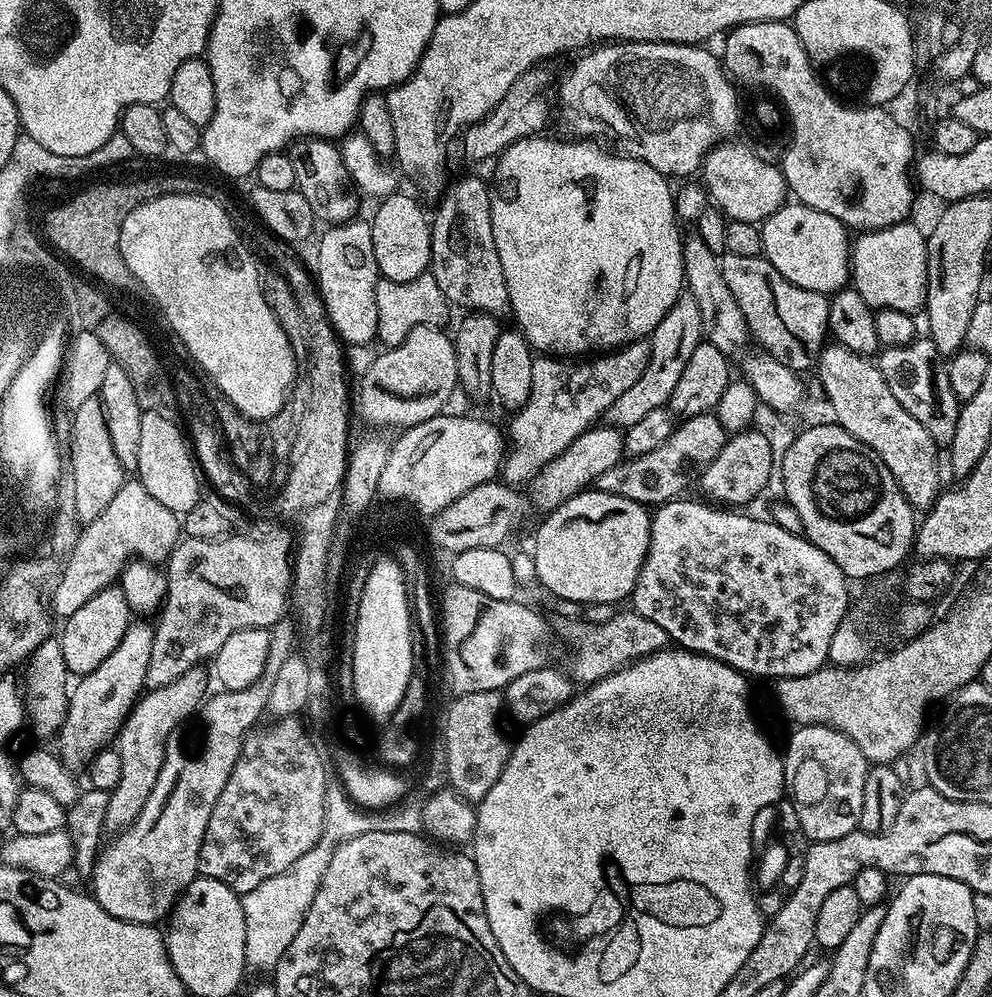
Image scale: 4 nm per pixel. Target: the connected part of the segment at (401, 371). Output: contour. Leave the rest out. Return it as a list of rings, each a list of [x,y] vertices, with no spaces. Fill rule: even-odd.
[[[423,324],[414,326],[410,334],[393,348],[384,348],[375,357],[373,364],[366,374],[359,377],[360,397],[355,397],[354,408],[360,411],[360,416],[368,424],[381,424],[384,428],[396,428],[403,430],[413,428],[416,424],[426,422],[430,418],[441,415],[452,396],[452,391],[457,391],[456,359],[454,358],[454,346],[452,336],[443,332],[443,327],[435,324]]]

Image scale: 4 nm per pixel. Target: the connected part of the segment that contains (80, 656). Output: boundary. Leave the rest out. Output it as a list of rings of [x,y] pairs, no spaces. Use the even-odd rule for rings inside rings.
[[[109,586],[94,598],[90,598],[74,614],[63,621],[64,633],[58,636],[62,646],[62,658],[66,662],[69,673],[77,677],[90,674],[110,655],[110,650],[118,646],[122,634],[130,623],[130,609],[126,602],[126,594],[118,586]]]

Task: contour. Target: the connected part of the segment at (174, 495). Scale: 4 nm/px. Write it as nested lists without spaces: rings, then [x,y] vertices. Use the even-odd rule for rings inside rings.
[[[160,410],[141,411],[142,430],[138,433],[138,454],[134,471],[150,498],[162,502],[162,506],[174,513],[185,514],[199,503],[202,497],[202,476],[185,429],[181,425],[179,428],[170,417],[163,416],[164,414]]]

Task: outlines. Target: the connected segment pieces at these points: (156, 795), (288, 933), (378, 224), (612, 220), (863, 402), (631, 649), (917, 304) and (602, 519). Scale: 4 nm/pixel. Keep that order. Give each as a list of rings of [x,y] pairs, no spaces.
[[[281,618],[268,629],[270,634],[270,654],[266,654],[266,666],[263,678],[252,684],[246,690],[226,692],[217,691],[217,696],[209,695],[204,700],[198,715],[196,725],[192,728],[192,737],[181,748],[169,747],[165,754],[165,763],[158,774],[154,788],[146,798],[141,812],[134,818],[131,825],[119,834],[111,837],[112,841],[103,845],[102,851],[96,857],[90,877],[91,895],[114,918],[122,918],[126,922],[135,924],[155,925],[156,920],[162,921],[176,907],[180,896],[190,886],[192,880],[200,871],[200,851],[206,834],[206,826],[210,822],[210,814],[214,810],[214,802],[218,802],[218,794],[222,794],[222,786],[226,786],[226,778],[234,770],[244,745],[244,737],[261,723],[260,715],[265,715],[272,689],[272,680],[278,674],[278,666],[286,662],[288,656],[293,655],[292,643],[296,640],[297,625],[288,618]]]
[[[340,786],[329,787],[328,815],[324,818],[324,832],[321,834],[319,842],[310,850],[306,850],[306,854],[302,854],[302,858],[298,858],[298,862],[294,862],[294,866],[290,866],[290,870],[282,870],[282,874],[274,874],[274,878],[266,878],[266,882],[262,882],[262,886],[254,886],[254,890],[243,893],[245,965],[249,969],[257,968],[260,972],[268,973],[271,973],[275,969],[276,963],[279,962],[286,950],[286,946],[290,946],[290,942],[294,942],[294,934],[298,934],[298,926],[302,926],[302,922],[306,918],[306,910],[310,910],[310,902],[314,902],[314,894],[318,894],[318,886],[322,882],[322,874],[326,874],[326,866],[330,866],[332,851],[336,849],[337,844],[341,844],[343,840],[348,840],[351,836],[366,834],[374,830],[394,830],[395,832],[414,833],[421,831],[421,805],[419,803],[408,803],[401,802],[387,811],[377,811],[373,814],[371,811],[358,810],[357,806],[345,797],[345,792]]]
[[[397,190],[379,201],[376,213],[370,216],[374,258],[378,262],[381,277],[394,282],[410,282],[423,272],[429,271],[432,263],[432,230],[429,217],[424,216],[420,204],[412,196],[403,196]]]
[[[547,135],[527,136],[514,142],[501,152],[495,161],[496,173],[490,176],[490,218],[494,246],[498,246],[498,258],[502,258],[502,274],[506,278],[510,316],[516,319],[515,327],[523,332],[528,343],[540,354],[551,354],[561,358],[580,358],[585,354],[603,354],[609,350],[623,348],[635,340],[651,336],[667,311],[685,291],[683,266],[683,243],[675,208],[673,185],[669,177],[663,176],[654,166],[621,154],[607,152],[588,140],[547,140]]]
[[[837,342],[825,343],[824,349],[820,351],[820,359],[818,361],[818,373],[820,372],[820,384],[824,387],[824,396],[828,399],[828,404],[832,407],[835,423],[839,424],[840,427],[845,428],[851,436],[858,438],[867,448],[873,448],[876,453],[882,458],[882,462],[890,470],[890,474],[894,474],[894,478],[898,482],[898,486],[902,490],[902,494],[908,500],[908,503],[912,505],[913,509],[917,513],[927,513],[928,509],[934,506],[934,502],[942,491],[942,485],[940,485],[940,464],[942,468],[942,460],[936,457],[938,452],[938,445],[932,441],[930,434],[926,434],[926,429],[918,423],[918,418],[913,418],[912,415],[906,414],[906,410],[902,410],[902,406],[898,406],[898,398],[894,398],[894,394],[890,394],[890,386],[886,386],[886,378],[882,378],[880,373],[880,365],[875,359],[858,354],[854,350],[850,350],[846,346]]]
[[[635,610],[620,612],[601,624],[588,624],[576,632],[576,649],[572,652],[572,661],[566,665],[566,671],[577,685],[587,686],[596,683],[597,680],[617,672],[626,664],[634,660],[640,660],[655,652],[662,652],[669,647],[670,641],[666,630],[650,618],[642,618]]]
[[[912,222],[895,224],[889,228],[864,230],[850,244],[850,284],[874,310],[889,308],[913,314],[919,313],[928,293],[928,241]]]
[[[585,490],[562,502],[562,506],[547,513],[541,520],[544,521],[536,532],[536,548],[532,552],[536,563],[536,580],[544,583],[545,590],[553,592],[557,601],[573,600],[591,606],[616,604],[631,597],[650,546],[652,517],[645,505],[630,498]]]

